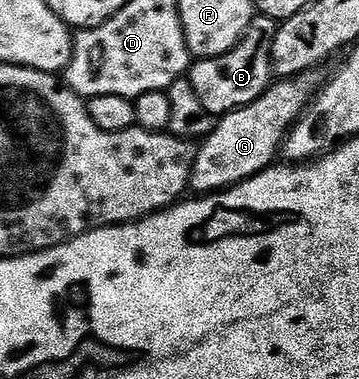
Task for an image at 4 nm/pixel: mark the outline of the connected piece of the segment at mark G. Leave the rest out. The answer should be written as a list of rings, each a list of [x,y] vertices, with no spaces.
[[[321,71],[303,72],[293,78],[282,78],[271,83],[270,89],[256,102],[229,112],[215,123],[212,134],[199,143],[190,175],[190,188],[198,194],[221,192],[234,184],[252,178],[275,163],[286,135],[310,107],[317,91],[324,83]]]

